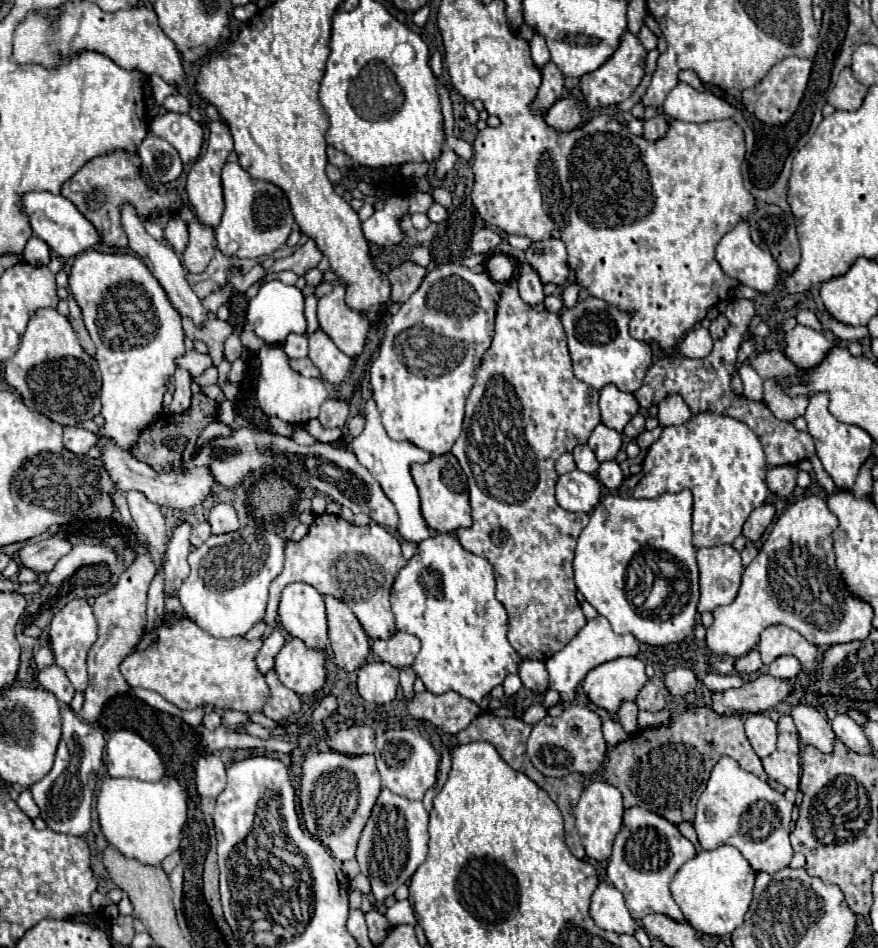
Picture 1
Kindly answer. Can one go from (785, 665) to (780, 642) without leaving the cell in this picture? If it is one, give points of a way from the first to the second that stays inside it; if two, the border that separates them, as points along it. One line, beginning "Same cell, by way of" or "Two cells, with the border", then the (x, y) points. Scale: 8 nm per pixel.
Two cells, with the border (765, 668), (780, 656), (792, 655), (798, 657), (802, 665), (802, 674)

